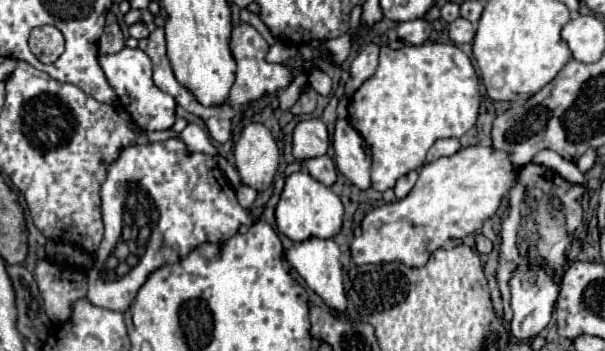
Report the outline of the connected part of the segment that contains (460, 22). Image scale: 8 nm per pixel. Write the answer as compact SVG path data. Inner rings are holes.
M459 17L459 19L455 19L455 23L451 23L447 29L449 29L451 41L455 41L455 43L459 45L459 43L471 43L471 41L473 41L475 31L477 31L477 25L473 25L473 23L469 23L467 19Z

